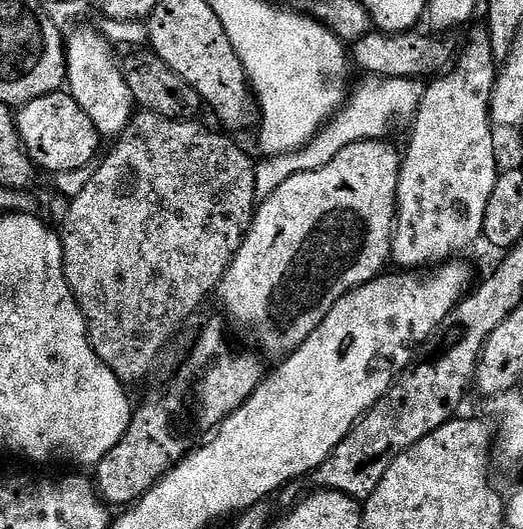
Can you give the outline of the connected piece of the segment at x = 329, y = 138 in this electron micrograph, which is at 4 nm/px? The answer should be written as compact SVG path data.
M375 76L363 79L360 88L353 91L348 102L341 112L325 125L319 134L305 147L297 152L286 155L275 155L265 157L256 165L256 182L259 187L273 190L282 185L285 180L302 171L316 170L324 167L342 150L351 143L369 140L378 140L385 137L385 132L390 124L391 118L402 116L413 117L420 109L421 101L427 90L421 79L414 78L378 78Z

